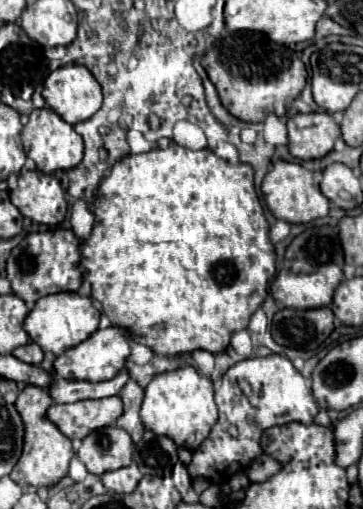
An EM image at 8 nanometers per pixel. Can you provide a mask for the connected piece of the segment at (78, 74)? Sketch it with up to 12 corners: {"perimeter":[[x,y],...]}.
{"perimeter":[[80,64],[54,70],[42,96],[72,126],[102,106]]}

